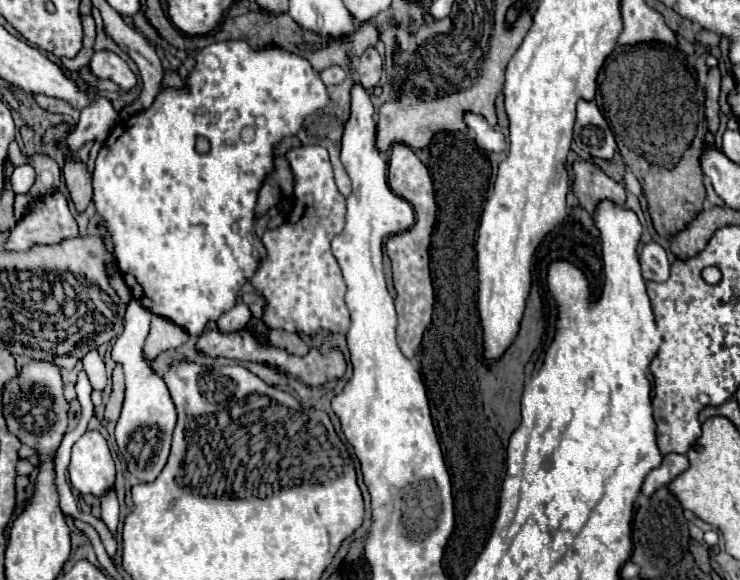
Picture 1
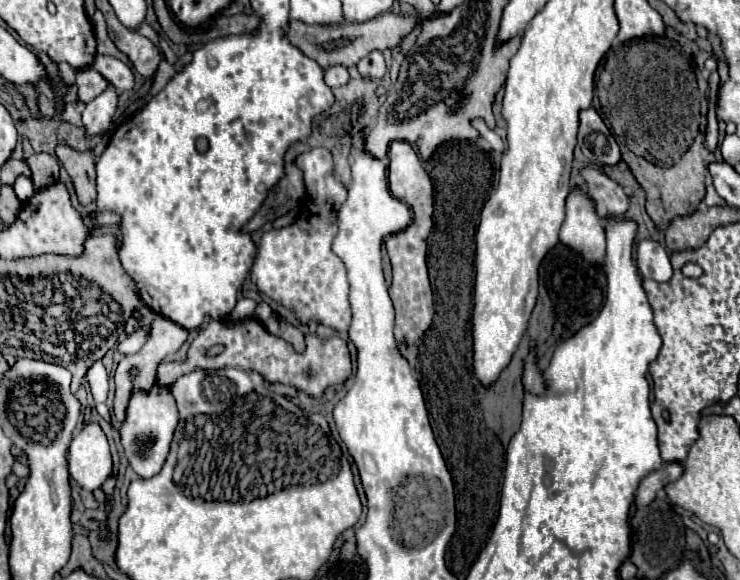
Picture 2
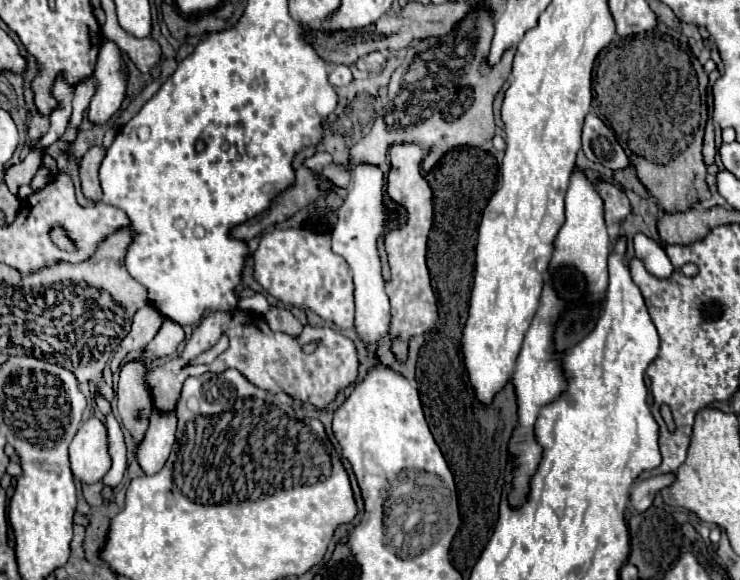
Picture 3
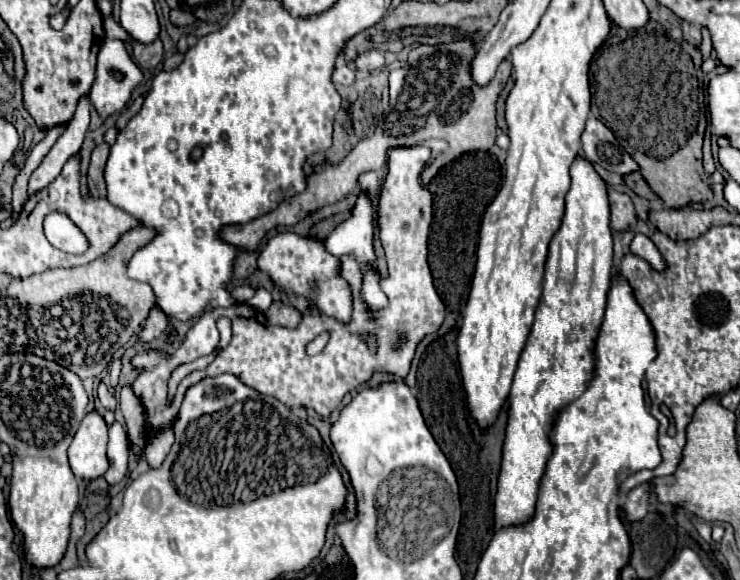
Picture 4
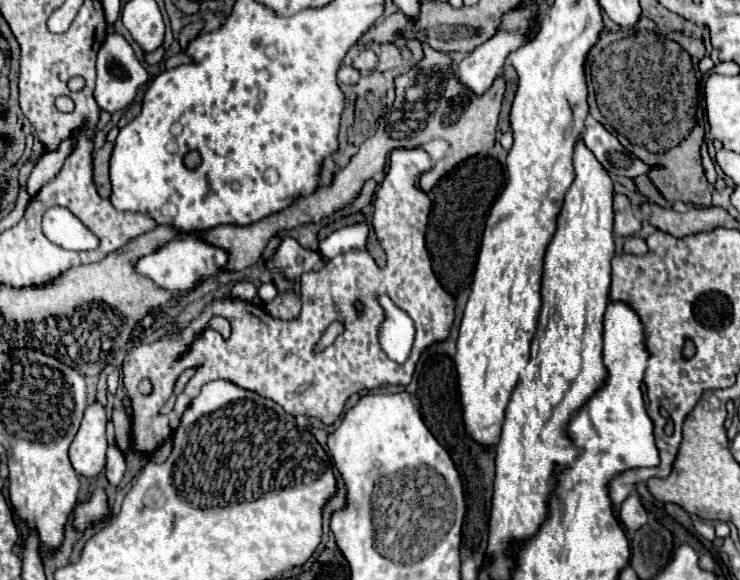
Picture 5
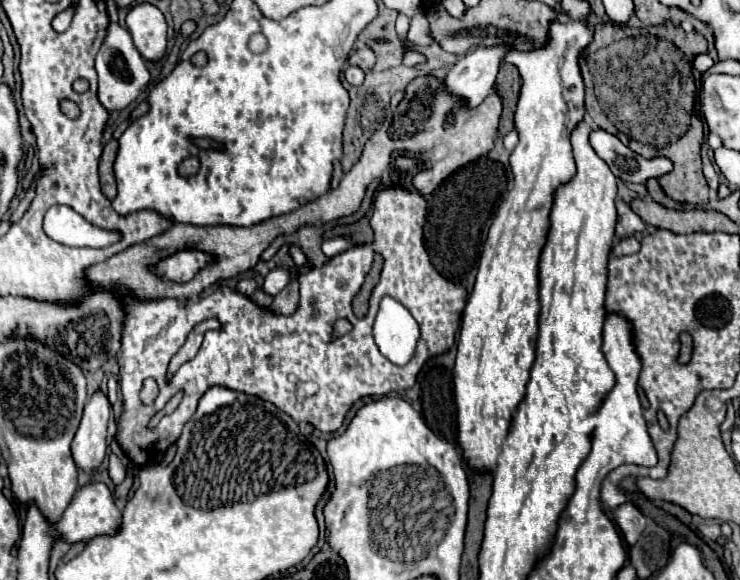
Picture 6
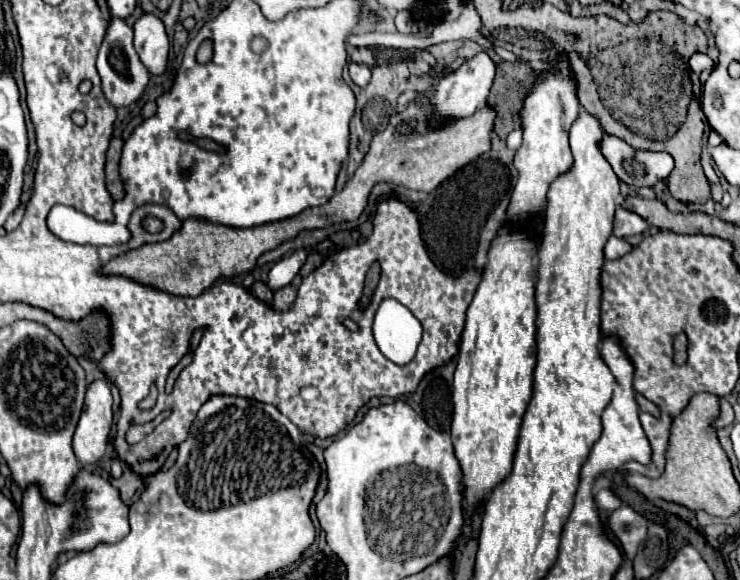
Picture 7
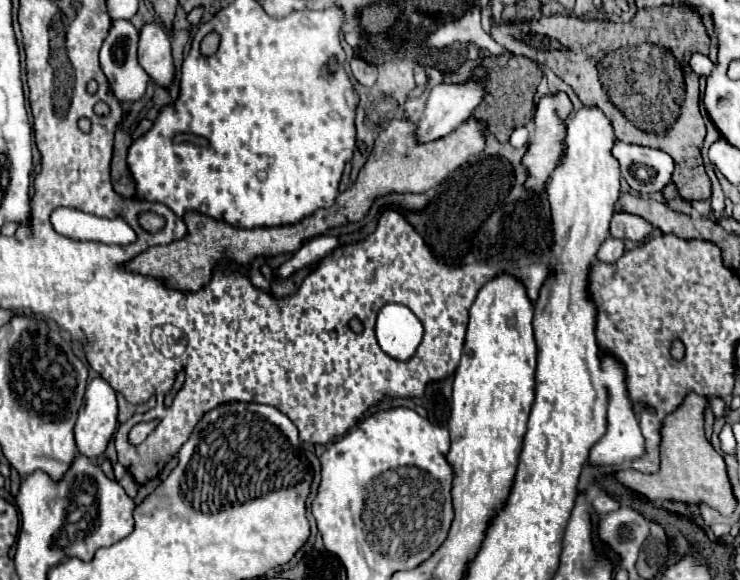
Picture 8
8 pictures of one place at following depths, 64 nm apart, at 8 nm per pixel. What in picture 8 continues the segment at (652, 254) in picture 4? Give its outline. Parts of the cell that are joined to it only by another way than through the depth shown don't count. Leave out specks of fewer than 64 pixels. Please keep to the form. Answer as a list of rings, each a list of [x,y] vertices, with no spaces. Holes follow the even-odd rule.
[[[608,236],[606,242],[598,250],[598,260],[602,260],[602,262],[614,262],[622,254],[624,254],[624,242],[614,238],[614,236]]]

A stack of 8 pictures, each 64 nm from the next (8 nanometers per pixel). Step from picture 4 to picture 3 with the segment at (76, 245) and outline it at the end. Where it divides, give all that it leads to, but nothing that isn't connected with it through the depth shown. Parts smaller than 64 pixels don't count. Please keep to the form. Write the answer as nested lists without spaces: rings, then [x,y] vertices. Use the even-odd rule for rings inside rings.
[[[55,228],[52,230],[50,235],[56,246],[63,250],[74,251],[74,244],[72,244],[72,241],[68,238],[68,236],[66,236],[65,232],[61,228]]]

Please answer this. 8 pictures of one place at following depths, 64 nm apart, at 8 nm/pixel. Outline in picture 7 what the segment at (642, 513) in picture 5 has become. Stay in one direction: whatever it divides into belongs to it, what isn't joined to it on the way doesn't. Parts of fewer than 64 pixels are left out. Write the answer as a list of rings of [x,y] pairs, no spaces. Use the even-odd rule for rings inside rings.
[[[622,504],[618,510],[614,510],[610,514],[610,522],[608,522],[614,538],[618,540],[618,544],[622,546],[624,554],[628,556],[628,560],[632,560],[636,556],[638,544],[644,540],[646,536],[646,518],[640,516],[638,512],[634,512],[628,504]]]

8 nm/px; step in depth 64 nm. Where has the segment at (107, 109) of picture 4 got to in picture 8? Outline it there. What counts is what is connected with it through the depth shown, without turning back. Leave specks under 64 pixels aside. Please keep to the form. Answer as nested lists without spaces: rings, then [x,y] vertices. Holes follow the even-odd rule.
[[[114,20],[112,28],[102,44],[102,50],[100,50],[100,68],[106,74],[108,84],[110,84],[110,92],[116,96],[118,102],[140,100],[142,94],[146,92],[146,84],[150,80],[146,70],[138,64],[136,48],[138,48],[138,30],[128,20]]]

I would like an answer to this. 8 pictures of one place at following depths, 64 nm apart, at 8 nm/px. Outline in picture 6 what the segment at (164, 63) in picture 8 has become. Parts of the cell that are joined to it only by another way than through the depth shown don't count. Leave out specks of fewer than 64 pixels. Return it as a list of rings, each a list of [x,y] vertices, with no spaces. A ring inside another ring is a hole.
[[[138,2],[128,8],[126,26],[134,46],[148,60],[160,60],[166,52],[166,22],[162,12],[150,2]]]

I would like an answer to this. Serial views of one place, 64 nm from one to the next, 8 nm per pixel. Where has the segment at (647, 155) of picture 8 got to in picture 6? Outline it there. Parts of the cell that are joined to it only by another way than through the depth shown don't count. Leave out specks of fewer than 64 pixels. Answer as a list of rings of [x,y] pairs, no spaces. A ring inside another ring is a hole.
[[[588,114],[584,118],[584,122],[592,130],[590,146],[610,166],[610,170],[616,178],[626,180],[626,182],[644,184],[648,178],[656,178],[656,176],[662,176],[672,170],[672,162],[668,158],[652,158],[652,160],[642,158],[640,154],[636,154],[628,146],[624,146],[616,136],[598,128]]]

